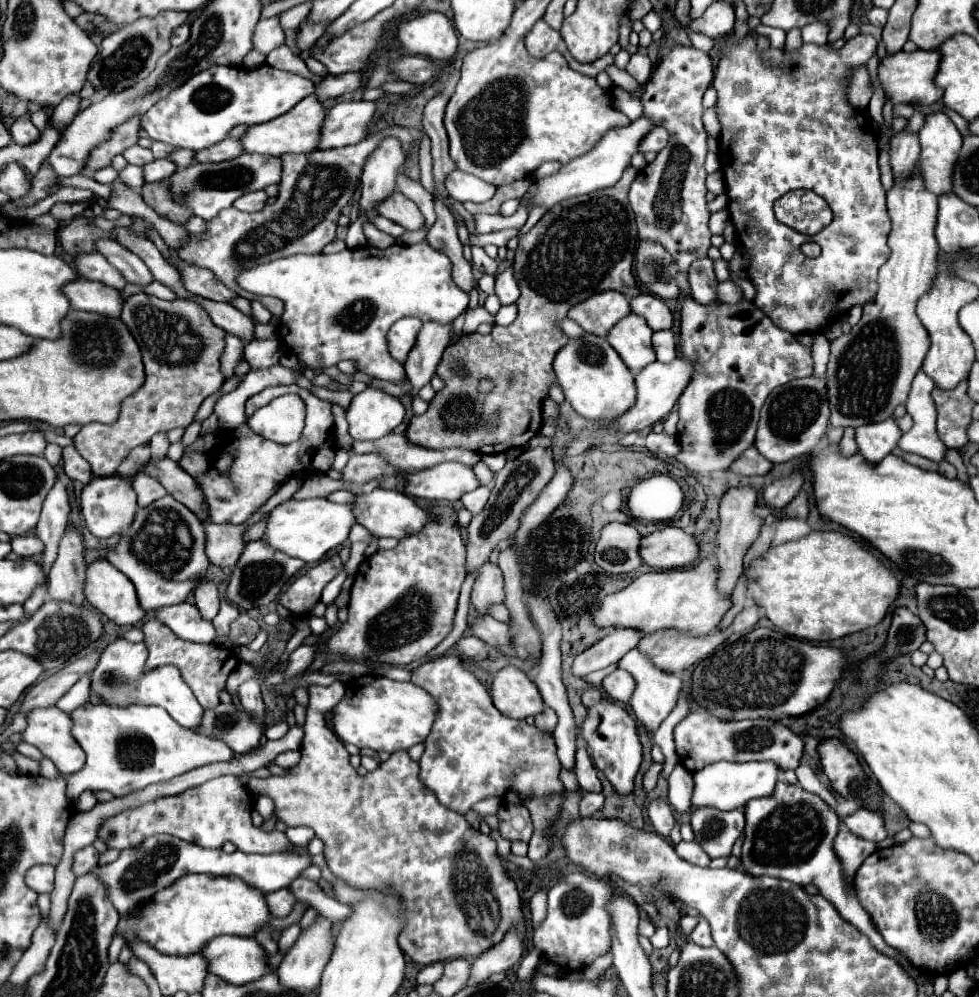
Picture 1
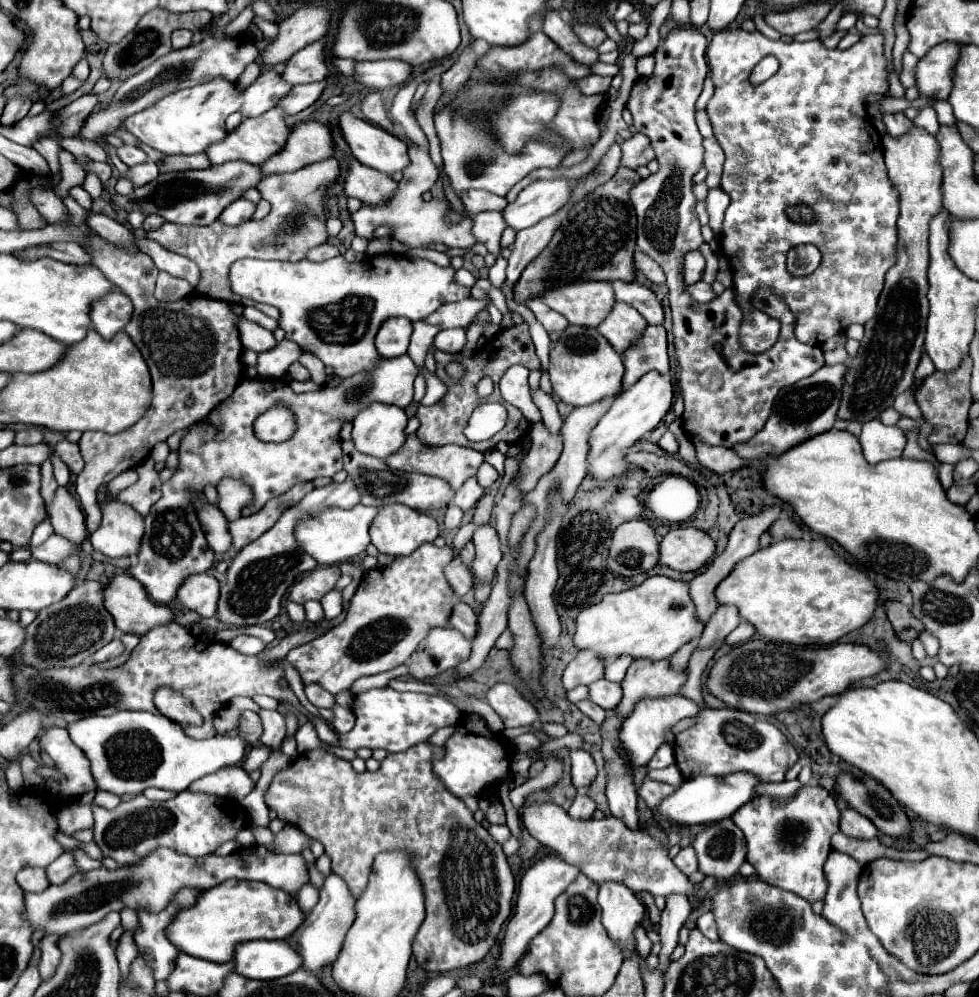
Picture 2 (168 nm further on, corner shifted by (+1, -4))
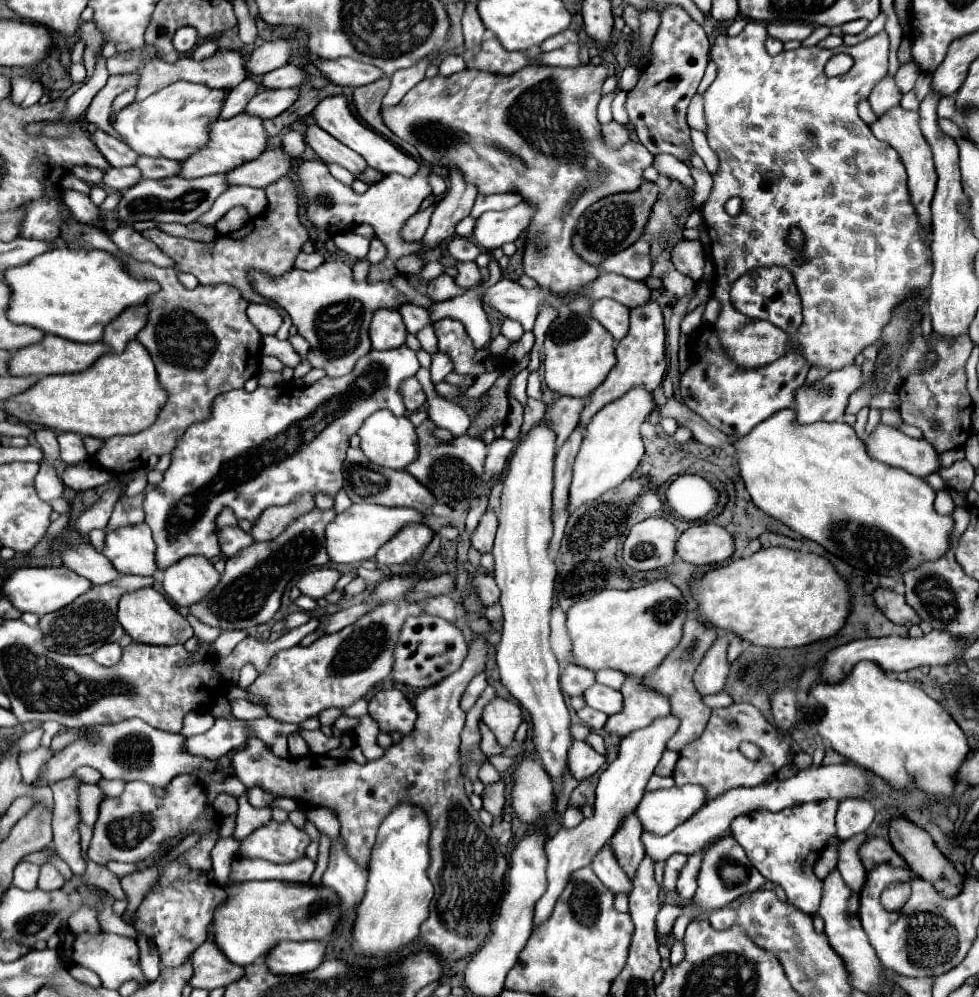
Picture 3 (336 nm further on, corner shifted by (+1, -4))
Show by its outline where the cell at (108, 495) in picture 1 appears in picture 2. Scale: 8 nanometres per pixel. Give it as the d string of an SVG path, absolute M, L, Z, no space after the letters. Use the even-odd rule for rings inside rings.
M110 499L102 505L102 525L90 535L92 547L106 557L138 555L144 537L144 519L130 505Z

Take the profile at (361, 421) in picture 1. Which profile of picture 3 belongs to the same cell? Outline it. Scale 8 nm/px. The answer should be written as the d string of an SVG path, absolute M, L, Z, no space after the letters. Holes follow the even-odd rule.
M380 409L380 411L372 413L362 423L362 427L358 429L358 437L360 437L362 453L370 461L374 461L376 465L382 465L382 467L404 469L406 465L410 465L416 459L416 453L418 453L418 437L414 433L414 425L410 423L410 419L406 415L404 417L396 417L388 409Z

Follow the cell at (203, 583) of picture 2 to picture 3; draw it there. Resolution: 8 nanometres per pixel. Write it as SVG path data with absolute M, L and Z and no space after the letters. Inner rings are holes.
M184 557L162 575L164 593L180 607L200 603L220 581L220 573L204 557Z

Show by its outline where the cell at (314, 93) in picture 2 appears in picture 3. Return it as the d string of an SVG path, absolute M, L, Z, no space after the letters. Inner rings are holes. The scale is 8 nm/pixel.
M264 89L252 97L244 111L262 119L272 119L284 113L296 99L298 89Z

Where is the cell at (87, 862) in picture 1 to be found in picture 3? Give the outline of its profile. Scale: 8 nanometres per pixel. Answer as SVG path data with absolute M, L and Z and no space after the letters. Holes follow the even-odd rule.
M44 863L42 871L40 871L40 879L38 879L38 887L44 891L54 891L60 889L64 885L64 875L52 865L52 863Z

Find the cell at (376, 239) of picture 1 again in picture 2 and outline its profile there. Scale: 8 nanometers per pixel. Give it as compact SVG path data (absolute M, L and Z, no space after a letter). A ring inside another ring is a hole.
M412 75L412 81L408 81L408 85L400 85L398 93L394 95L392 107L388 109L388 117L392 119L392 123L402 125L402 129L406 131L406 137L414 143L408 146L408 155L410 165L402 171L402 181L398 183L398 191L396 197L392 197L392 201L388 201L388 205L362 205L358 211L354 211L351 215L354 231L356 235L362 237L372 237L372 231L378 225L388 225L392 229L392 235L399 237L399 241L412 249L430 249L430 245L434 243L442 243L446 247L460 247L460 249L468 249L474 245L474 237L472 237L472 219L462 219L458 225L444 225L444 215L446 215L446 207L448 201L430 201L426 203L422 199L422 193L430 191L434 187L434 183L438 181L438 167L432 163L430 155L428 155L428 139L424 135L424 131L420 129L420 125L416 123L416 119L410 115L410 103L414 97L414 91L418 87L418 77Z

